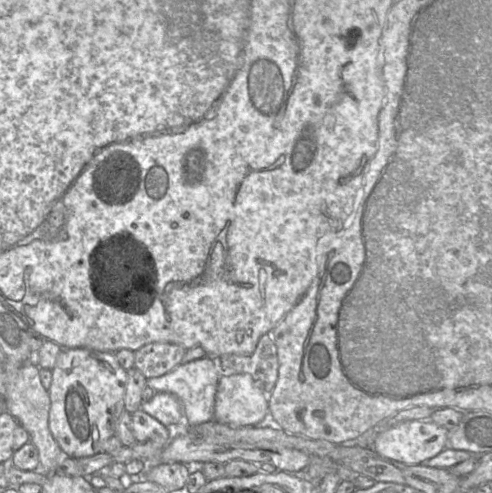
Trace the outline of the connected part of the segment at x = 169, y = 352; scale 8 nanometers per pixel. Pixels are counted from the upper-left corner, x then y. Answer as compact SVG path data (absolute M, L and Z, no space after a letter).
M152 342L134 352L134 367L147 379L160 377L182 363L186 350L174 343Z

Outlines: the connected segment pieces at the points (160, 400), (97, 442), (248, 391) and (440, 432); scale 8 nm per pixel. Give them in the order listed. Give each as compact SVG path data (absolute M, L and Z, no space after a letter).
M157 392L151 400L143 402L140 408L169 430L177 428L176 424L183 422L182 405L171 393Z
M88 348L62 349L52 371L49 389L49 429L69 457L80 459L103 452L104 443L114 436L124 408L127 371L112 352Z
M249 374L221 375L214 420L234 427L256 426L269 418L268 395Z
M429 420L401 422L381 433L373 450L381 457L405 464L422 464L448 446L448 430Z

